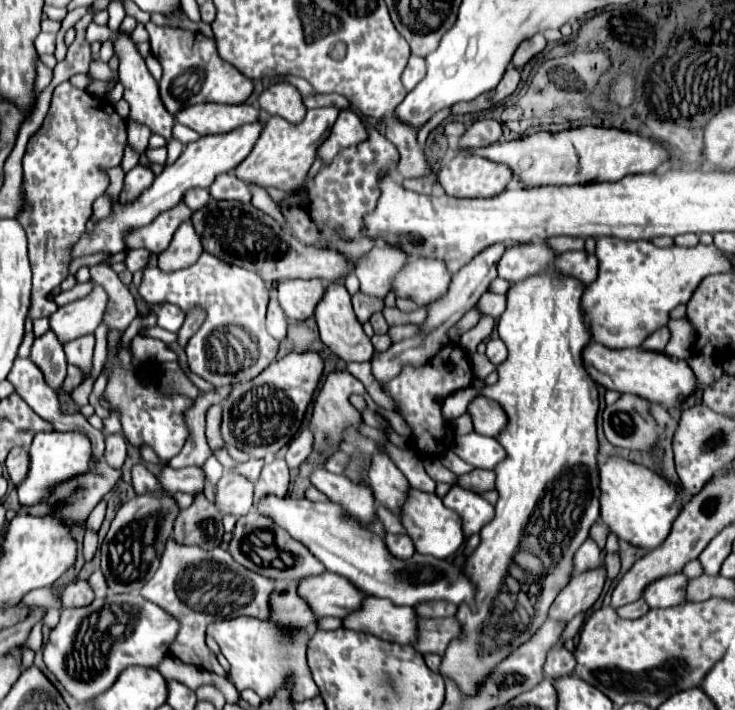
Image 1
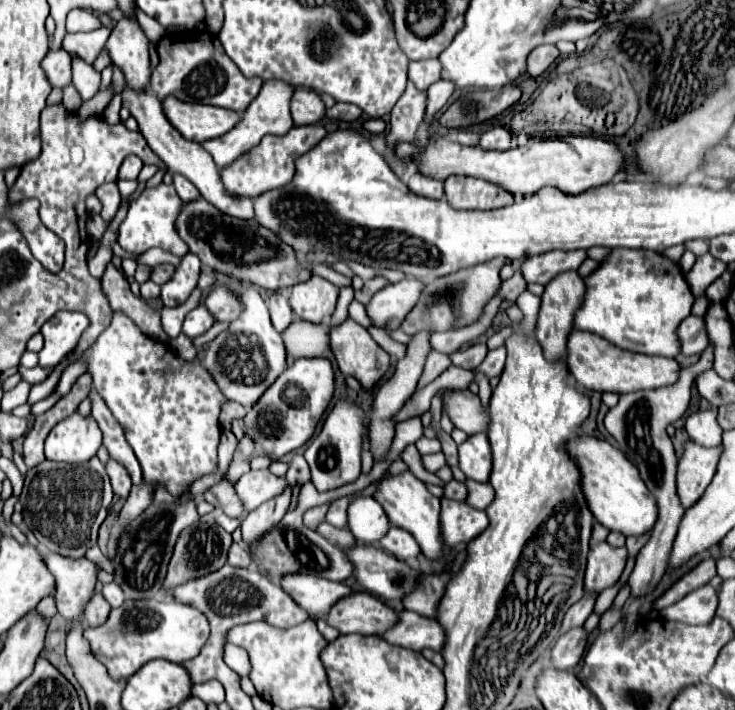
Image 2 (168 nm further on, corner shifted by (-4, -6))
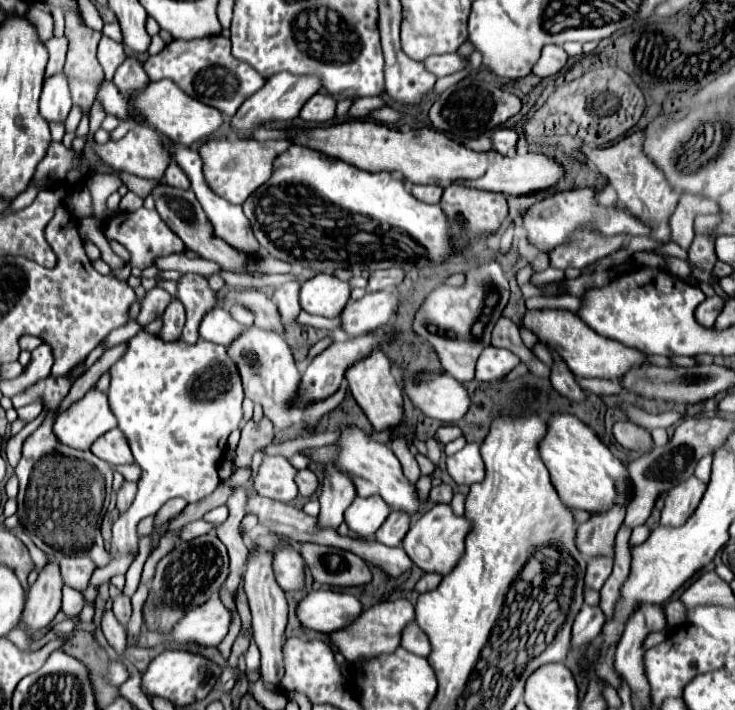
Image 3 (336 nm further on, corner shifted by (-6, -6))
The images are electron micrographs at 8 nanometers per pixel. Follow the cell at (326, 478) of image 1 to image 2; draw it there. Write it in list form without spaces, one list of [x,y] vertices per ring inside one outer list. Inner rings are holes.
[[[360,497],[348,507],[348,529],[358,541],[376,545],[390,529],[390,523],[378,501],[372,497]]]

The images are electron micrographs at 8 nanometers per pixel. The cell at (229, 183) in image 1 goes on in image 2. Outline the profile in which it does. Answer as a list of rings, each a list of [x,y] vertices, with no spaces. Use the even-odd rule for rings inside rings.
[[[122,91],[122,107],[126,107],[130,111],[130,115],[138,121],[138,129],[144,135],[148,147],[168,165],[168,171],[184,175],[194,187],[198,187],[200,195],[208,203],[218,207],[218,211],[222,211],[230,217],[238,217],[238,219],[254,219],[252,201],[226,193],[226,189],[222,185],[222,179],[220,179],[220,173],[218,173],[218,167],[214,167],[214,159],[210,159],[210,155],[206,155],[202,145],[184,139],[170,125],[170,121],[162,113],[162,105],[160,105],[158,97],[152,91]]]

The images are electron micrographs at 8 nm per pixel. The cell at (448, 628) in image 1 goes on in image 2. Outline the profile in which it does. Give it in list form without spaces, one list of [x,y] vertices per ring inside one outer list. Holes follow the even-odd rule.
[[[398,611],[398,623],[382,635],[384,641],[390,645],[406,647],[412,651],[422,651],[422,649],[434,649],[442,651],[444,645],[444,629],[436,619],[426,619],[422,615],[414,615],[412,611]]]

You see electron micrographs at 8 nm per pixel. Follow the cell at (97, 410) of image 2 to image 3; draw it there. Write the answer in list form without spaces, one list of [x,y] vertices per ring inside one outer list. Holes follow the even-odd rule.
[[[110,429],[92,445],[92,453],[110,465],[132,465],[134,457],[120,429]]]

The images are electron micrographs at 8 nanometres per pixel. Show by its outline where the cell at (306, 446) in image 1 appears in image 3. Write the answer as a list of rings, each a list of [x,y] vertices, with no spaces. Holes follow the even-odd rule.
[[[302,469],[296,475],[296,485],[298,485],[302,497],[312,497],[318,491],[318,477],[312,471]]]

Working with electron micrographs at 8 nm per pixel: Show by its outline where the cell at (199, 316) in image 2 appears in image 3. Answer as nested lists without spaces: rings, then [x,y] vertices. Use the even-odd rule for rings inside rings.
[[[214,307],[210,309],[202,323],[200,323],[200,337],[212,343],[220,343],[220,345],[228,345],[232,343],[232,339],[236,339],[236,335],[240,335],[240,331],[244,331],[244,325],[236,323],[230,313],[226,311],[226,307]]]

